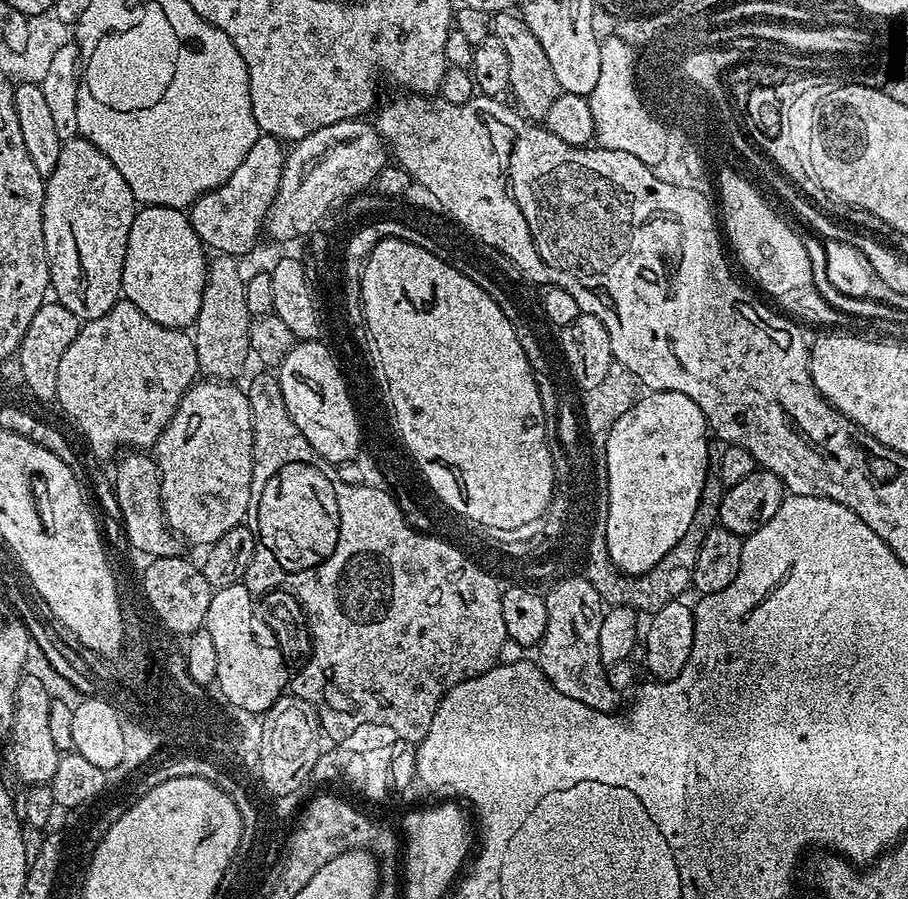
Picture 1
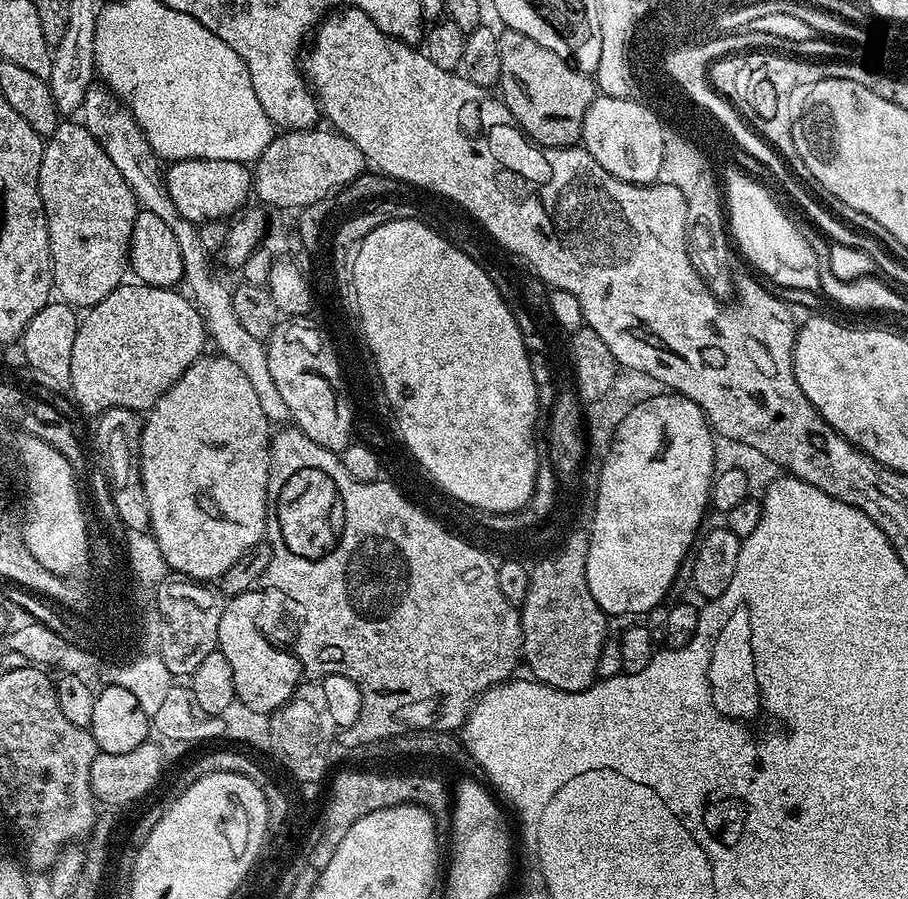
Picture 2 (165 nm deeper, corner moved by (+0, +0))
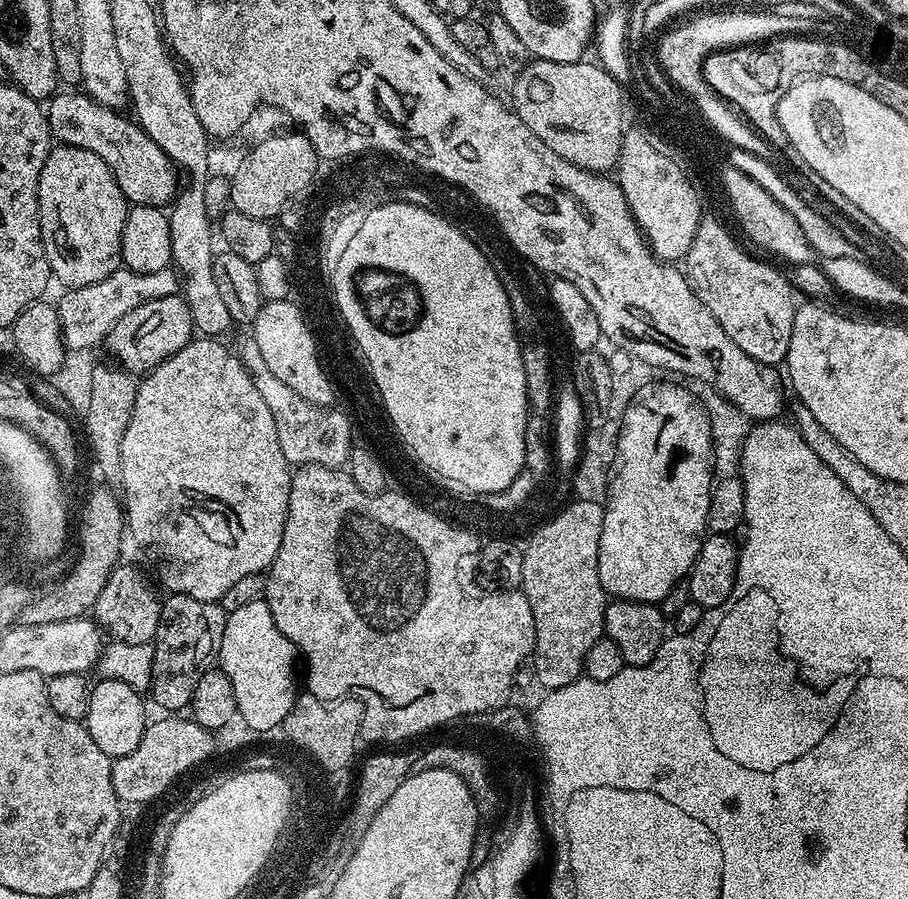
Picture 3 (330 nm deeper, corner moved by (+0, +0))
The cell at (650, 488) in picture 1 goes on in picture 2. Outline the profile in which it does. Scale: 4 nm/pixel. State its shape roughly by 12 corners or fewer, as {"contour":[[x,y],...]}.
{"contour":[[679,394],[622,418],[586,582],[605,616],[665,603],[718,471]]}

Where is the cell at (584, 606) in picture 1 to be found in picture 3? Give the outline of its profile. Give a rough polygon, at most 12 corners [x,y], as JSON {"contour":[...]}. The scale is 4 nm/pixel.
{"contour":[[573,499],[523,545],[544,690],[604,635],[604,504]]}

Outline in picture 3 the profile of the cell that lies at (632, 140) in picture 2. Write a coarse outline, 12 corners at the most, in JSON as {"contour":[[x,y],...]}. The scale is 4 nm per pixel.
{"contour":[[629,132],[618,181],[659,260],[700,223],[683,176]]}

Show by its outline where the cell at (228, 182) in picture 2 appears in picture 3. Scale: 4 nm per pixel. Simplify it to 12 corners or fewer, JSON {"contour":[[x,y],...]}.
{"contour":[[80,90],[46,104],[60,144],[98,154],[129,205],[171,205],[176,165]]}

